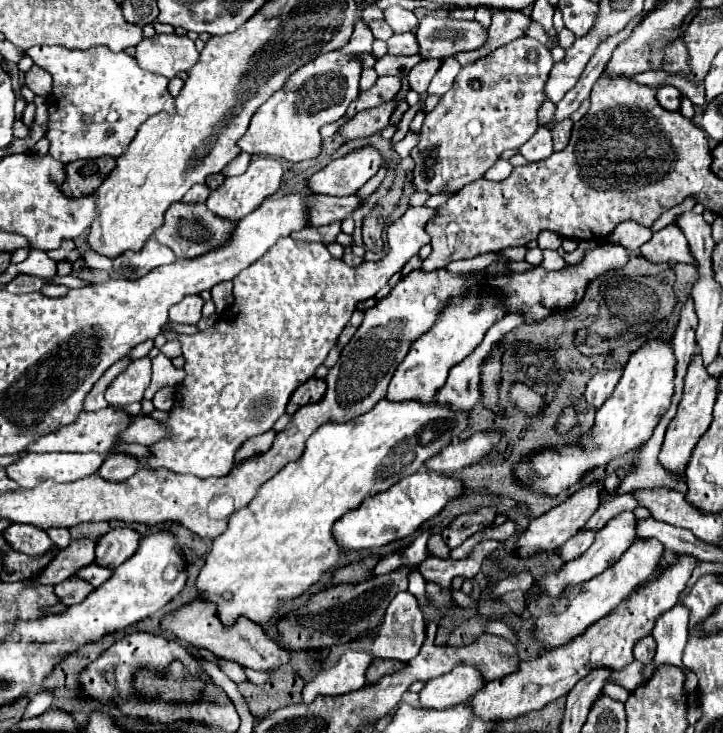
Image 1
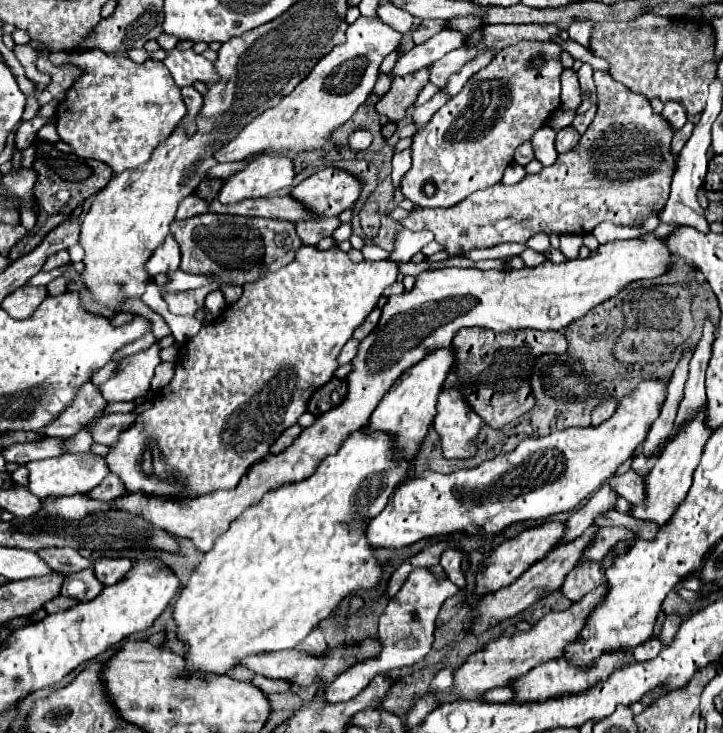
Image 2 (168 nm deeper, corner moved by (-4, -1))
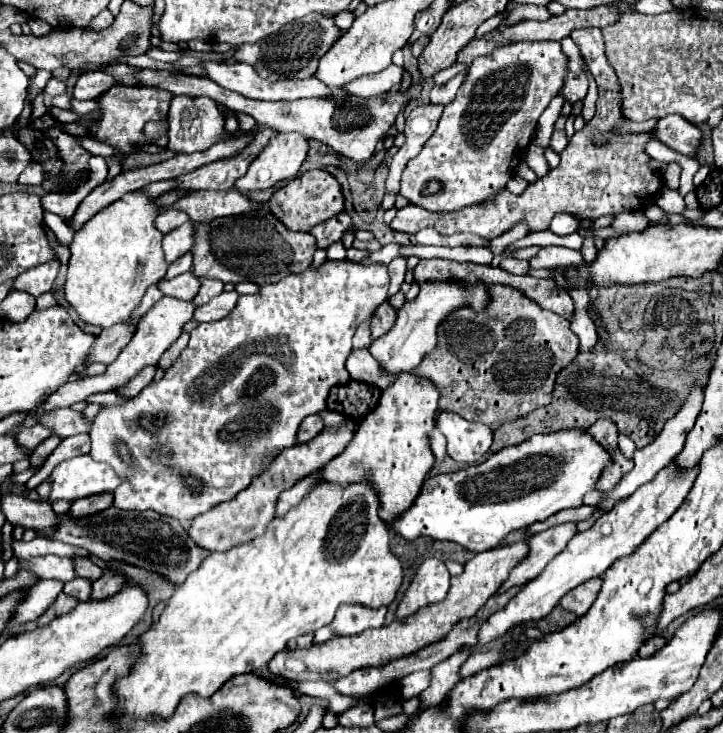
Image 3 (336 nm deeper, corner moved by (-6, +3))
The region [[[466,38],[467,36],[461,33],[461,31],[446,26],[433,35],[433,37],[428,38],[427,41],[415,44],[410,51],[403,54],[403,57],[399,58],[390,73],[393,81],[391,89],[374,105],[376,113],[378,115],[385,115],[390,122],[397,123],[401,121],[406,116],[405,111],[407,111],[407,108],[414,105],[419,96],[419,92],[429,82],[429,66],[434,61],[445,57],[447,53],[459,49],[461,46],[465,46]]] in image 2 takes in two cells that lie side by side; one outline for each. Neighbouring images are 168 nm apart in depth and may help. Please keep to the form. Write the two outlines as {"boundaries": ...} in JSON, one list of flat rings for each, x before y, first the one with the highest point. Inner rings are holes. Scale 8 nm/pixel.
{"boundaries":[[[449,26,442,28,433,37,415,44,410,51,403,54,392,68,390,77,402,77,429,68,434,61,445,57,447,53,465,46,466,38,467,36,457,29]],[[428,68,421,69,402,77,392,78,392,81,389,92,374,106,378,115,385,115,388,121,397,123,406,116,407,108,414,105,419,92,429,82,429,71]]]}

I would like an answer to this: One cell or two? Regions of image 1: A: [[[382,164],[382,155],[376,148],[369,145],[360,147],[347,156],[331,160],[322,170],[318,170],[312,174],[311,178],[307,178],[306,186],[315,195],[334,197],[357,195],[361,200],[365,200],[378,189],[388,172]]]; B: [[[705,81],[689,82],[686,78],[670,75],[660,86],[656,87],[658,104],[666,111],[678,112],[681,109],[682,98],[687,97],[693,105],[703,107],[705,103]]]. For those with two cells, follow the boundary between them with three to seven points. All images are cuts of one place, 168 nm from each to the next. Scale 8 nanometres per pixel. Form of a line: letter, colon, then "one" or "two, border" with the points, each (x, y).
A: two, border (382, 166), (368, 180), (356, 194)
B: two, border (656, 90), (664, 84), (668, 84), (676, 87), (684, 96)

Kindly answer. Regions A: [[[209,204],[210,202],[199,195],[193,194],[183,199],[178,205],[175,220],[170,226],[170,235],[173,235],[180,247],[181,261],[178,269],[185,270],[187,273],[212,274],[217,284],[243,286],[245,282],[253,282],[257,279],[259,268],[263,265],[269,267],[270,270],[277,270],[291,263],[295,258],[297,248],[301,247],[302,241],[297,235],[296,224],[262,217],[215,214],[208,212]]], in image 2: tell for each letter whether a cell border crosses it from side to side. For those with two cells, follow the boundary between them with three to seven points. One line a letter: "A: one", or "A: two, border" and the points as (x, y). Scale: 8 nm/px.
A: two, border (207, 212), (191, 216), (175, 220)

